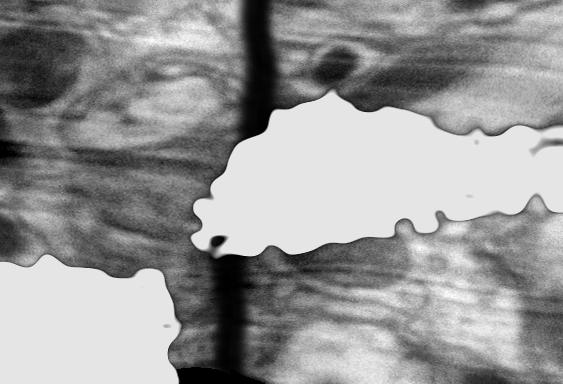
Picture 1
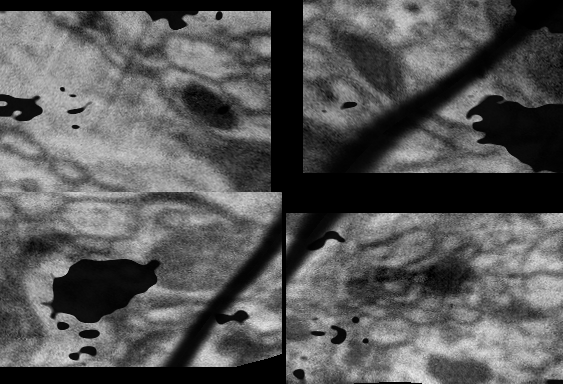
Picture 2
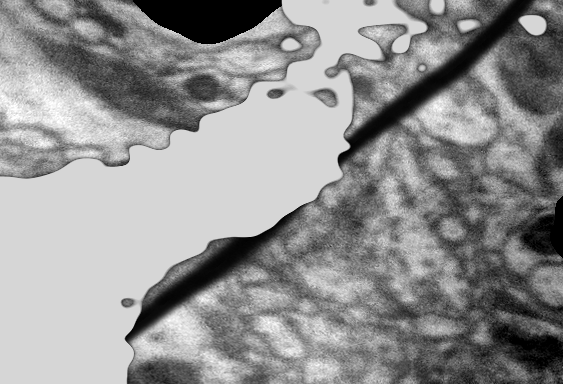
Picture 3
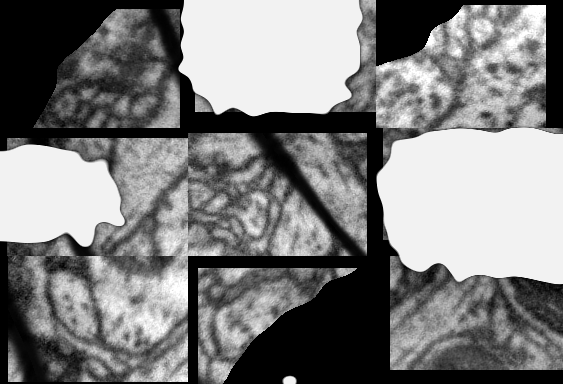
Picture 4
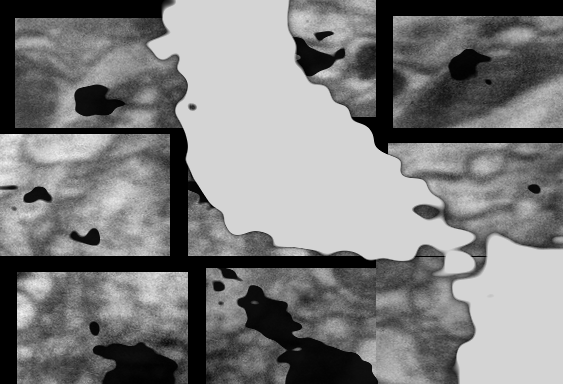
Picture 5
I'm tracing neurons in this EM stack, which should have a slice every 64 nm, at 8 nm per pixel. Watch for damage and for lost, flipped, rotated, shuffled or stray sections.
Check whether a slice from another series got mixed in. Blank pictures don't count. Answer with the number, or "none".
4

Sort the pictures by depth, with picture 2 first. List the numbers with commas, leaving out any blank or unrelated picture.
2, 1, 3, 5

